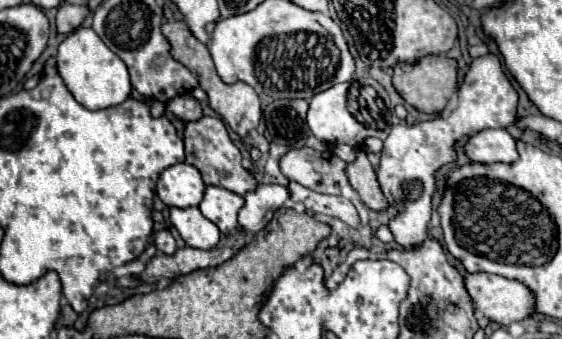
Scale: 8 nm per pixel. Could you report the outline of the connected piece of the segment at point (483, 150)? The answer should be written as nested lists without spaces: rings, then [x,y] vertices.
[[[493,128],[481,130],[469,136],[463,150],[471,162],[481,162],[481,164],[517,160],[515,140],[507,130],[493,130]]]

